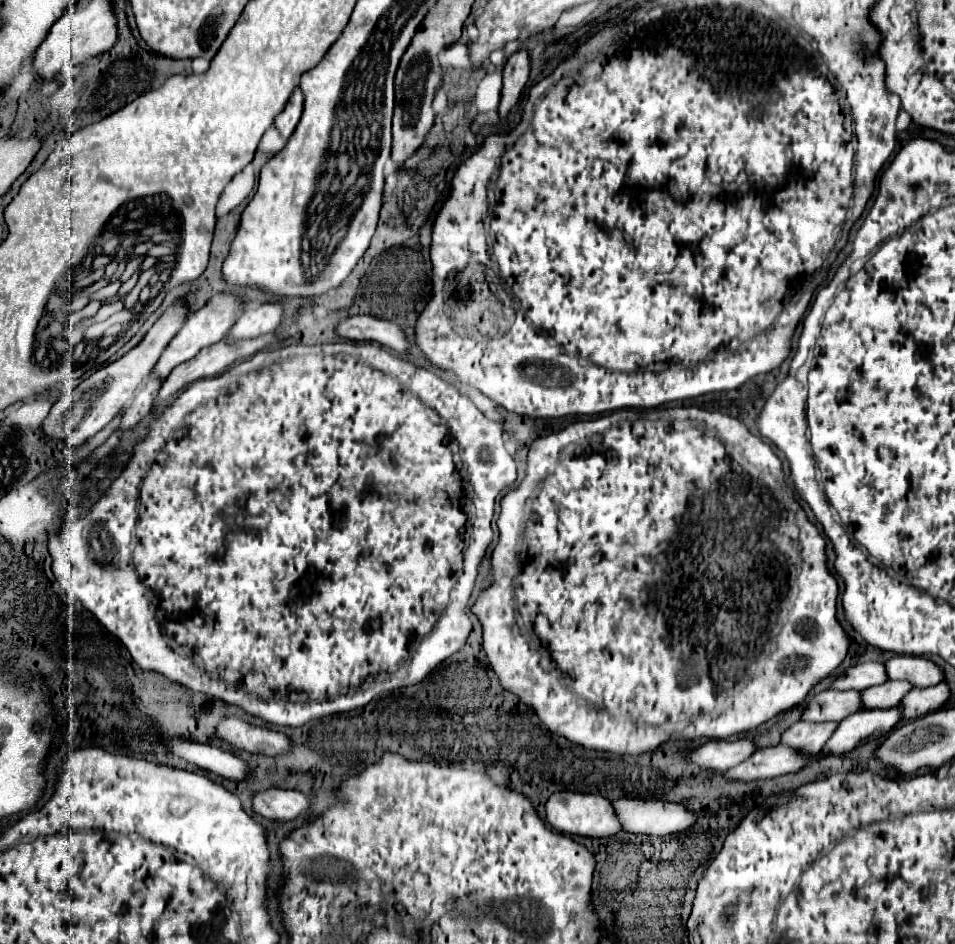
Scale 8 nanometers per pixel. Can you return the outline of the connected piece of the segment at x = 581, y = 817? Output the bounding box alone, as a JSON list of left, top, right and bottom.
[547,792,621,838]

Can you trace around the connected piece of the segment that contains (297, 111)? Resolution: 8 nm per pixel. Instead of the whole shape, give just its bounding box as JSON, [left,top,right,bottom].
[275,88,303,138]

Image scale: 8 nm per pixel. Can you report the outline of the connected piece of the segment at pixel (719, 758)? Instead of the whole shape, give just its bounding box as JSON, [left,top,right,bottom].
[689,738,757,772]

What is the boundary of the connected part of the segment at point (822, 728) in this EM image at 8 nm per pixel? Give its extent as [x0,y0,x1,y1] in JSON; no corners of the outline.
[781,720,837,754]

